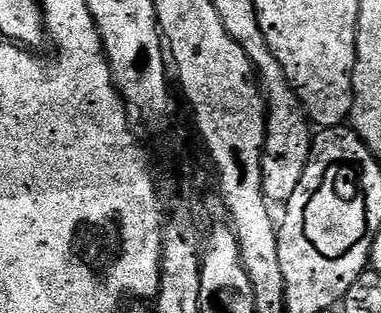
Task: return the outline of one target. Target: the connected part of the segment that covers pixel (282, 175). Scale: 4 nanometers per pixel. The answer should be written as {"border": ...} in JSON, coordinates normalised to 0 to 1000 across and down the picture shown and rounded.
{"border":[[[724,233],[703,278],[698,265],[698,291],[709,307],[709,377],[693,454],[693,620],[717,652],[743,655],[772,604],[782,604],[782,578],[793,578],[793,553],[819,486],[824,419],[798,345],[787,339],[787,319],[777,313],[777,294],[766,288],[766,268],[743,233]]]}

